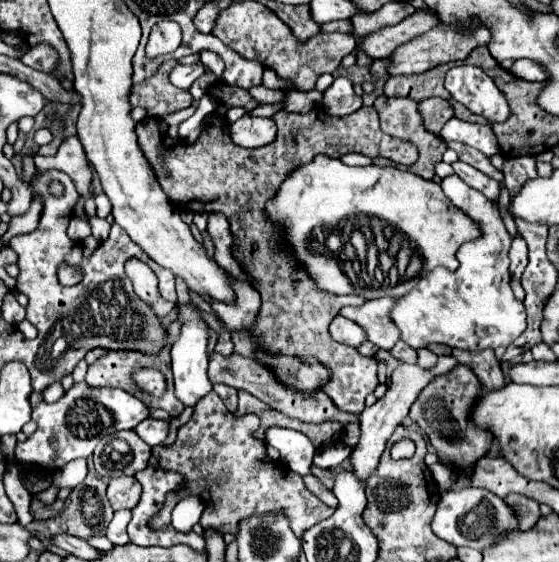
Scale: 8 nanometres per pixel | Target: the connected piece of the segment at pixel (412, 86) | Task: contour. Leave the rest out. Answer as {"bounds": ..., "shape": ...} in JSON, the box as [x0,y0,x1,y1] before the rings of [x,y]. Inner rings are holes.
{"bounds":[383,64,453,102],"shape":[[[445,64],[445,66],[435,66],[423,74],[391,76],[383,86],[383,94],[385,96],[405,96],[415,102],[419,102],[423,98],[431,98],[431,96],[441,96],[441,98],[453,102],[449,92],[445,92],[445,88],[443,88],[443,78],[445,78],[447,70],[449,70],[449,66]]]}

